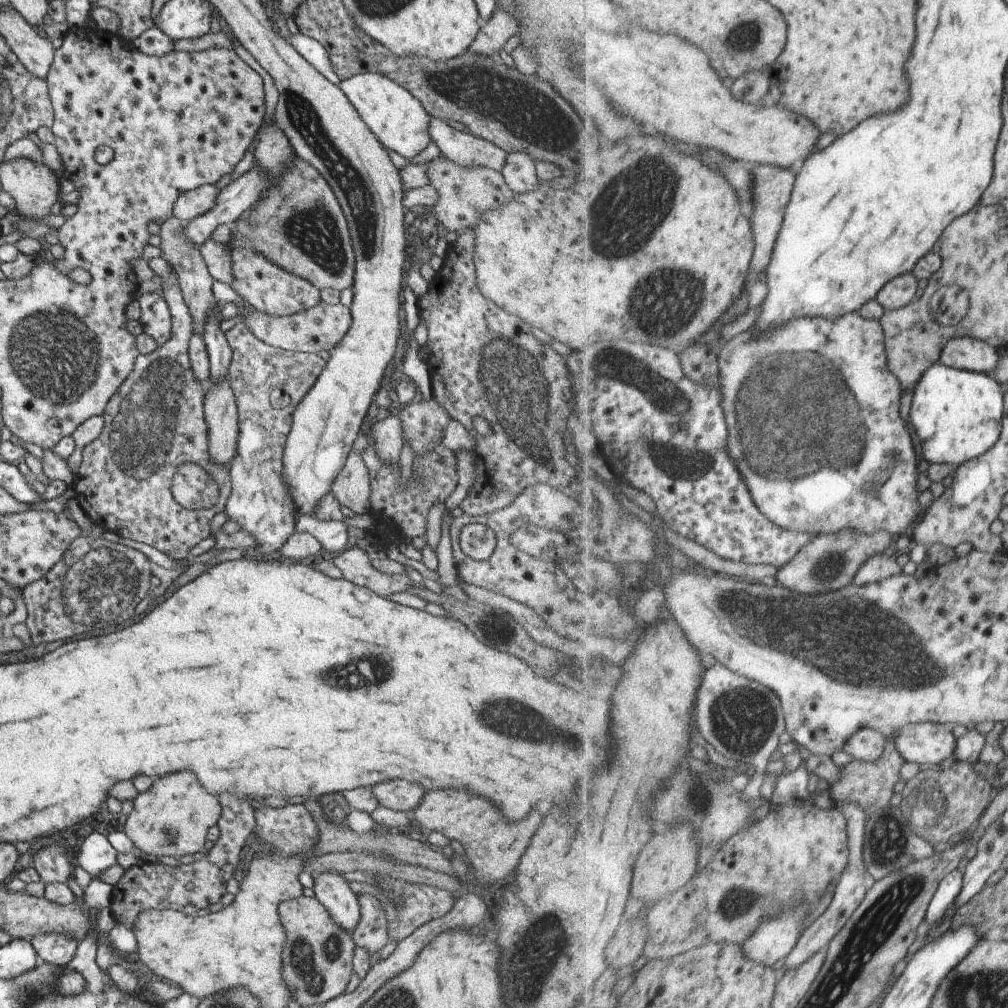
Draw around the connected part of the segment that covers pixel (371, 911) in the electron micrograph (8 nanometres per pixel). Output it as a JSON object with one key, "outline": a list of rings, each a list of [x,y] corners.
{"outline":[[[357,894],[359,920],[352,930],[351,939],[355,946],[366,948],[372,960],[389,941],[386,935],[386,918],[380,909],[380,902],[368,894]]]}

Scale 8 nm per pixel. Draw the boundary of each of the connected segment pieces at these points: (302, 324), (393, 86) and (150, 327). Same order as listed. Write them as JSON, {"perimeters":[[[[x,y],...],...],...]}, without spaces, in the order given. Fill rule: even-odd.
{"perimeters":[[[[321,300],[315,306],[303,310],[303,312],[295,312],[289,316],[269,316],[255,310],[247,312],[237,302],[233,303],[238,306],[237,314],[240,312],[248,313],[243,322],[261,342],[284,351],[293,351],[294,353],[330,352],[347,332],[352,319],[350,309],[347,307],[340,303],[330,305]]],[[[359,73],[340,81],[338,87],[385,148],[393,150],[405,160],[410,160],[429,144],[430,114],[425,112],[419,100],[397,82],[379,73]]],[[[143,293],[136,299],[140,308],[142,332],[162,345],[170,335],[170,312],[164,298],[157,293]]]]}

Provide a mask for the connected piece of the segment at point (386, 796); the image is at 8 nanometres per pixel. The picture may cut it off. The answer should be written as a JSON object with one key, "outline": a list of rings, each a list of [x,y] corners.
{"outline":[[[405,780],[377,783],[369,788],[380,806],[407,814],[422,801],[426,793],[419,784],[409,784]]]}

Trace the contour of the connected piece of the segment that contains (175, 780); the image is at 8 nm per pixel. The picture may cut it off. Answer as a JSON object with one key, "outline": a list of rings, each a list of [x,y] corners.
{"outline":[[[194,773],[167,774],[133,799],[133,808],[126,816],[123,832],[133,846],[140,850],[140,854],[177,859],[185,854],[200,852],[207,830],[216,824],[219,815],[218,798],[207,794],[197,784]]]}

